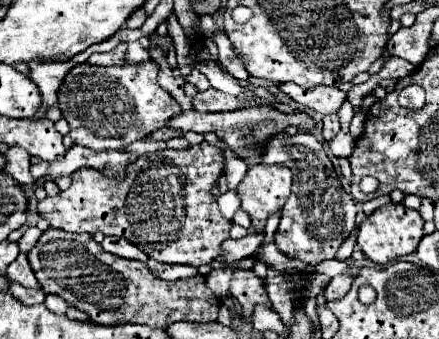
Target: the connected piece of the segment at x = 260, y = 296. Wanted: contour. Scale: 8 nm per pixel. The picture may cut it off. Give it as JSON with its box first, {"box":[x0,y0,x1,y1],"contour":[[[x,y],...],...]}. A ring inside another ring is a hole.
{"box":[229,269,273,323],"contour":[[[235,269],[229,293],[241,305],[241,321],[243,323],[251,321],[255,305],[263,305],[267,309],[273,309],[273,305],[267,297],[265,279],[257,277],[253,273],[253,269]]]}

